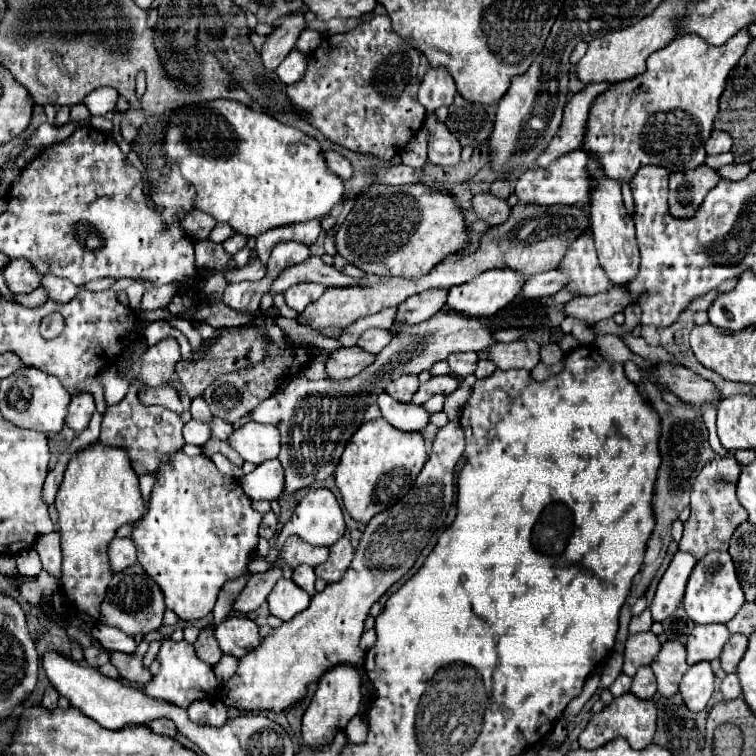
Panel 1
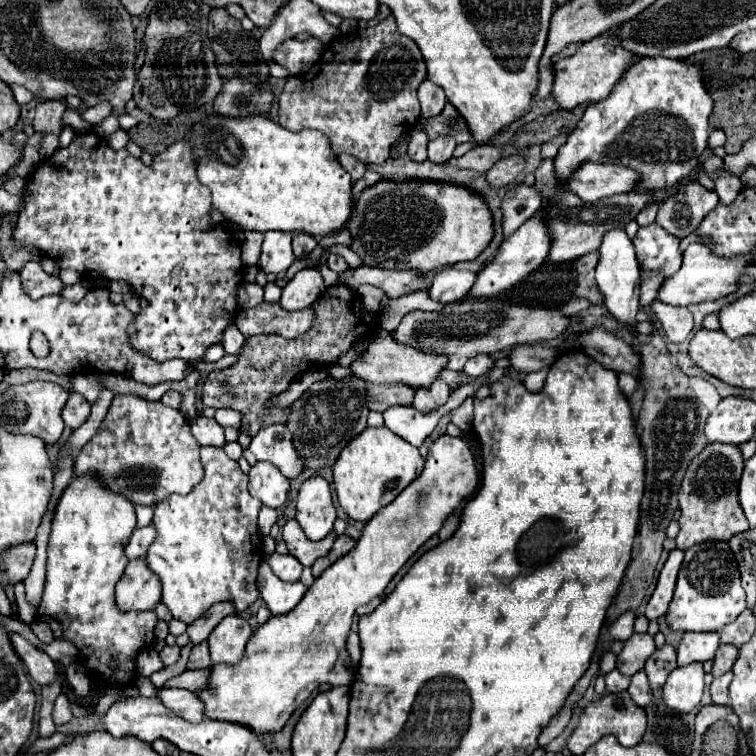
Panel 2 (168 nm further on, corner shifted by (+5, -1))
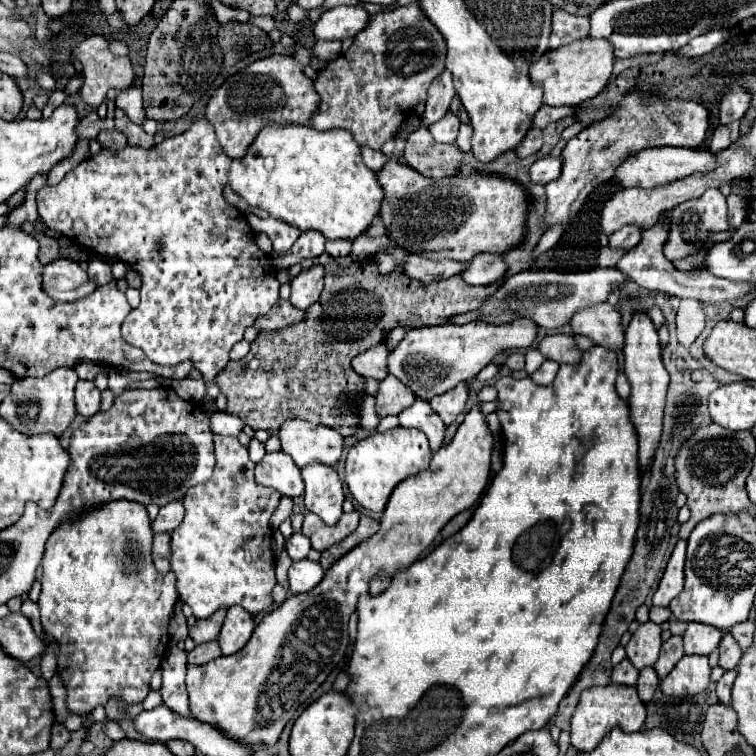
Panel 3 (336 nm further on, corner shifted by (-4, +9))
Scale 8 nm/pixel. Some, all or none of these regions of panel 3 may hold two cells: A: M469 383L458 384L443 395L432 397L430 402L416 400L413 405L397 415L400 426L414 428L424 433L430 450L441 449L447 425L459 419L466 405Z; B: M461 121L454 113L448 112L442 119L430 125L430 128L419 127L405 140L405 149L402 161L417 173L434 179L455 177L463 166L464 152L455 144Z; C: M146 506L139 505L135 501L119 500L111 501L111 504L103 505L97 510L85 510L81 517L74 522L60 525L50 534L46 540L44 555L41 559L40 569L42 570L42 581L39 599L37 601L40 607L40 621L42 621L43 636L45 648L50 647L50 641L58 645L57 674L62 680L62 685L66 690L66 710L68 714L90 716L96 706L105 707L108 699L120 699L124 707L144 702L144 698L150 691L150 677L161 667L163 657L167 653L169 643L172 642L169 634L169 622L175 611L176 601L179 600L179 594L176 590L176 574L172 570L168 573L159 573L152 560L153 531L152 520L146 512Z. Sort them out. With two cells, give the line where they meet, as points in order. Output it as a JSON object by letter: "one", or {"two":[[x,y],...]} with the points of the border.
{"A":{"two":[[429,402],[429,406],[446,425]]},"B":{"two":[[428,128],[428,132],[436,141],[454,144]]},"C":"one"}

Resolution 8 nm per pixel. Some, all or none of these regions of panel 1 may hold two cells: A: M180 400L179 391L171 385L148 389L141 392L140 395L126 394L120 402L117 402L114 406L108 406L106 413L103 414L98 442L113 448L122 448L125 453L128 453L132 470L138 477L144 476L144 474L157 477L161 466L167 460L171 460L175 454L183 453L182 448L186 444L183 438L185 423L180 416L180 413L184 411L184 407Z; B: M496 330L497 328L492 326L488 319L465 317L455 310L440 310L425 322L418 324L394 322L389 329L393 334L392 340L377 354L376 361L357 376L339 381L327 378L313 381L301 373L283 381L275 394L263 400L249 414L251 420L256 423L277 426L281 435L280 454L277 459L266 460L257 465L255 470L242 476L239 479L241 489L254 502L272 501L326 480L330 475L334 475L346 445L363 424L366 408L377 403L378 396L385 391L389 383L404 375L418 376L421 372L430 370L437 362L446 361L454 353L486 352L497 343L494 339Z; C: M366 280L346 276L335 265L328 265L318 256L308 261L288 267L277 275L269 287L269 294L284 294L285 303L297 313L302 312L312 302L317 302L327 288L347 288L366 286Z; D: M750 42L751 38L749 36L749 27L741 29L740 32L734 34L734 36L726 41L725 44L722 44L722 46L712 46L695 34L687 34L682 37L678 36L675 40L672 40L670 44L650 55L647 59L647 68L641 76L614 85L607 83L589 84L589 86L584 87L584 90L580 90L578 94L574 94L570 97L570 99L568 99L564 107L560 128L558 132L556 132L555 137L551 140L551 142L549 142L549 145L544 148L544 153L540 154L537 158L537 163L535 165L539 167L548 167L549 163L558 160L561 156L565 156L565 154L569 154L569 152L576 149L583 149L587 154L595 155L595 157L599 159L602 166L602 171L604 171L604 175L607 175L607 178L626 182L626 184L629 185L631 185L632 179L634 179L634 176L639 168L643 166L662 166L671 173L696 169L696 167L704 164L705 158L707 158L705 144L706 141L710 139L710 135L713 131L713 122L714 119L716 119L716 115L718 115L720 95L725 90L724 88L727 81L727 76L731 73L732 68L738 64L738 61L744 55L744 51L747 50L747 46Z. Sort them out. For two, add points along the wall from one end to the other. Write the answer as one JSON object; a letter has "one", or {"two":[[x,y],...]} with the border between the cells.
{"A":{"two":[[139,395],[138,398],[145,404],[159,404],[179,413]]},"B":{"two":[[277,458],[284,471],[285,493]]},"C":{"two":[[326,288],[319,282],[302,281],[290,285],[282,292]]},"D":{"two":[[610,85],[593,100],[589,107],[580,144],[581,148]]}}

